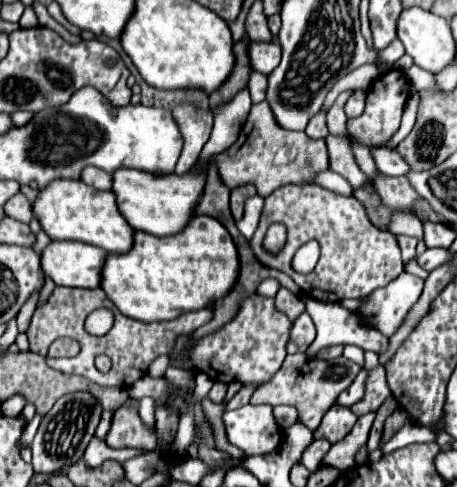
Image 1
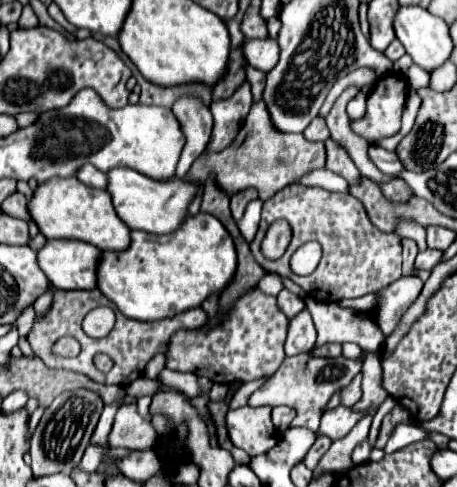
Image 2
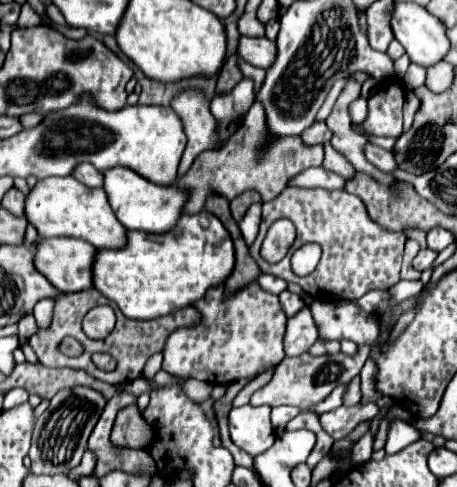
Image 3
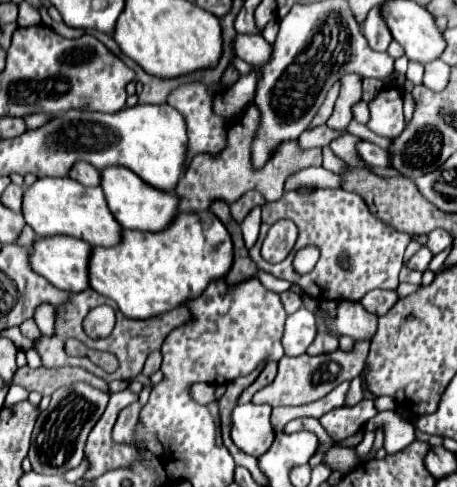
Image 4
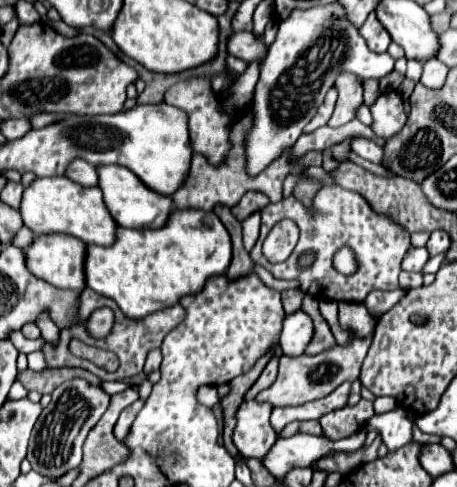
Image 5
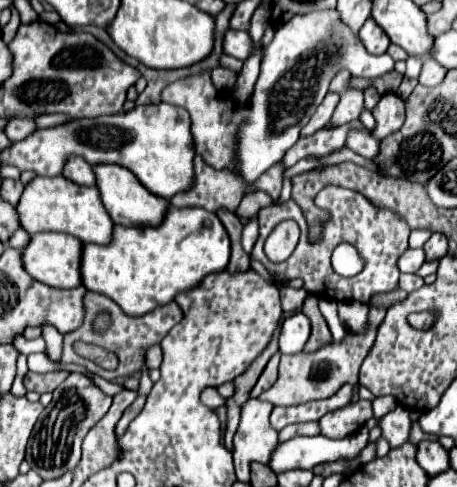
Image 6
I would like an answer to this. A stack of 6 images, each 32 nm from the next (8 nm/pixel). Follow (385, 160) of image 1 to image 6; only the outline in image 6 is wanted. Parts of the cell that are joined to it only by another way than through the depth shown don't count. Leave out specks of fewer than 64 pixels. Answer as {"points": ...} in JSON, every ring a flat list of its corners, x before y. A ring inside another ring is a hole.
{"points":[[350,132,348,138,346,138,346,146,350,150,354,150,356,154,368,158,368,160,376,160,378,154,380,154,378,140,374,136,364,134,364,132]]}

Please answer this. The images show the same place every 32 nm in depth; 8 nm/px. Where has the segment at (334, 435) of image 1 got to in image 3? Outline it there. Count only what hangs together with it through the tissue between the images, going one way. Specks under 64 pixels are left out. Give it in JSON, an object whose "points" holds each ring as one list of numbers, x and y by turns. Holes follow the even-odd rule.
{"points":[[366,404,366,406,340,406,336,410,330,410,320,416,320,424,324,432,328,432,334,440,340,440,348,436,362,420,370,420,378,414,376,404]]}

